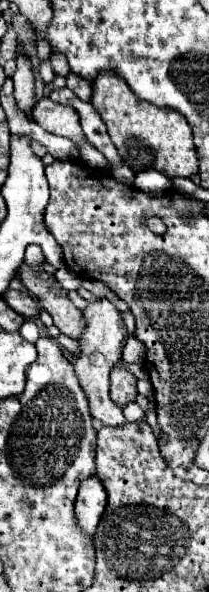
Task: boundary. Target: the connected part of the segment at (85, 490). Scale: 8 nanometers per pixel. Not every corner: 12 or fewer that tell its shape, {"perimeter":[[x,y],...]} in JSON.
{"perimeter":[[92,475],[80,483],[78,527],[94,539],[106,491]]}

